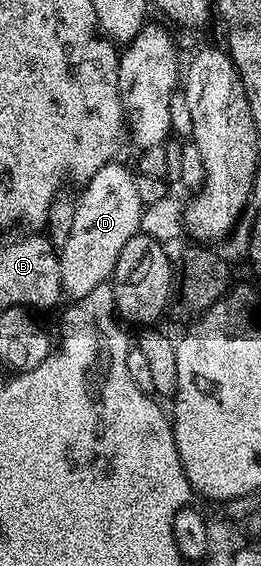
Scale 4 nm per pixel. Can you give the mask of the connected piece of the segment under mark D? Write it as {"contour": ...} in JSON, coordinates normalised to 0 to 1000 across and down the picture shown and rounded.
{"contour":[[[456,290],[387,295],[387,302],[314,329],[318,343],[272,376],[272,399],[257,405],[241,440],[234,433],[222,442],[238,523],[272,532],[341,521],[356,507],[414,502],[441,479],[448,451],[464,451],[464,436],[536,410],[556,366],[525,345],[521,307]]]}

